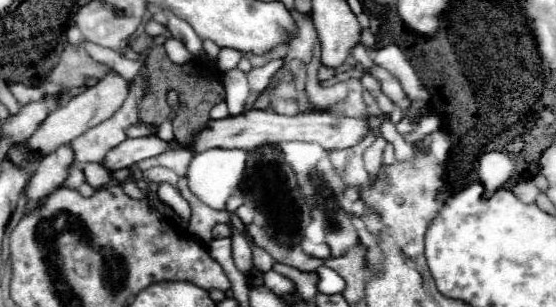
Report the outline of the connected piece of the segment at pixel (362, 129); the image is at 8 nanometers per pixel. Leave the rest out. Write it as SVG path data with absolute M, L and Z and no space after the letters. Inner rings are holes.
M251 109L245 115L237 117L225 117L221 121L209 121L201 133L195 135L193 149L197 153L221 147L221 149L245 149L251 151L259 145L265 143L277 143L277 141L315 141L325 149L347 149L357 145L365 135L373 133L373 127L369 119L355 119L355 117L341 117L333 113L317 113L317 111L307 111L295 117L285 117L277 115L273 111L259 111Z

